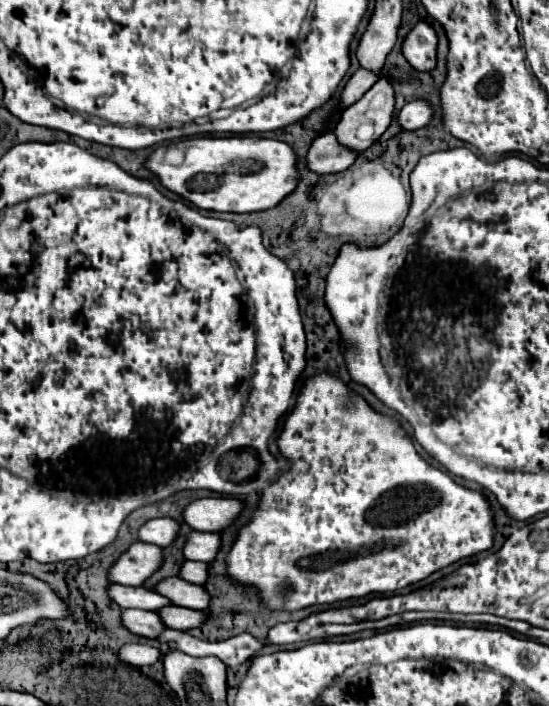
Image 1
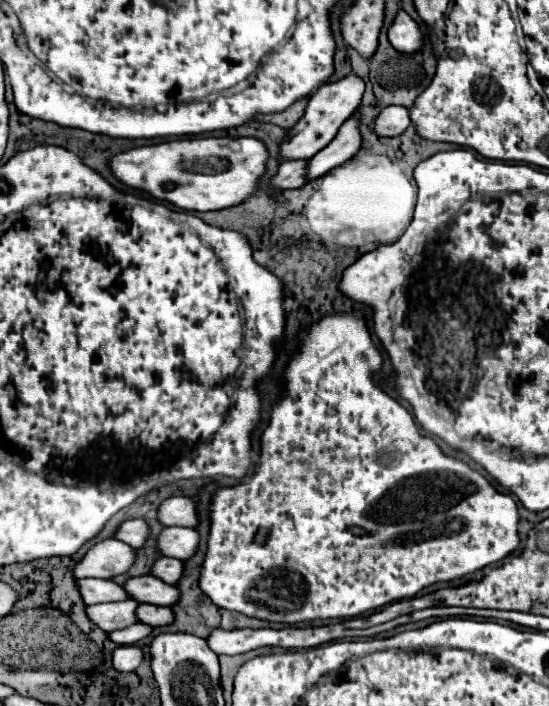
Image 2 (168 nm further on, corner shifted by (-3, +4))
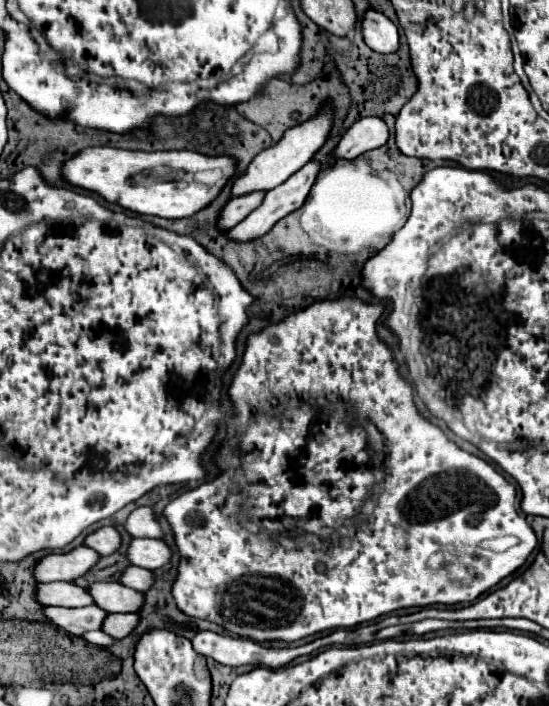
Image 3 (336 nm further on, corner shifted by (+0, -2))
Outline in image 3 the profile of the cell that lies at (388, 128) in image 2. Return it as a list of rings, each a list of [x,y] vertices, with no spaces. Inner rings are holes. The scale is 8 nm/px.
[[[377,116],[361,118],[345,132],[345,136],[339,140],[339,144],[335,146],[331,156],[343,158],[343,160],[353,160],[353,158],[361,156],[363,152],[383,146],[387,142],[387,138],[389,138],[389,128],[381,118],[377,118]]]

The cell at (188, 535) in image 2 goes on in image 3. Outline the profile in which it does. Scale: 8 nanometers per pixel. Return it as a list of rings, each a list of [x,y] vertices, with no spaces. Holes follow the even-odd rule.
[[[135,538],[129,542],[125,556],[127,556],[129,564],[133,564],[133,566],[139,566],[145,570],[157,570],[169,562],[171,550],[163,540]]]

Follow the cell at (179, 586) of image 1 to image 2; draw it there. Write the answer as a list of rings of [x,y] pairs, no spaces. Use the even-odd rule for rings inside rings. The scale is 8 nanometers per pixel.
[[[152,574],[130,578],[124,584],[124,588],[140,604],[146,602],[146,604],[158,604],[158,606],[172,606],[172,600],[176,600],[176,586],[164,584],[164,580]]]

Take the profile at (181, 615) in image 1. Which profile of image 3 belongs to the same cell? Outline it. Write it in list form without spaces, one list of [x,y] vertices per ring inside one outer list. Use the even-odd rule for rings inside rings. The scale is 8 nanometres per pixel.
[[[107,614],[101,630],[111,638],[119,640],[125,638],[137,626],[137,622],[139,622],[137,614]]]

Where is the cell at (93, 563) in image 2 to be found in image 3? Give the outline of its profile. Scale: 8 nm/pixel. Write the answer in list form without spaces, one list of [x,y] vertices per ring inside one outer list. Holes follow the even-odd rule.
[[[77,546],[65,554],[47,554],[35,564],[33,578],[37,582],[73,582],[75,578],[83,576],[97,560],[99,556],[87,546]]]

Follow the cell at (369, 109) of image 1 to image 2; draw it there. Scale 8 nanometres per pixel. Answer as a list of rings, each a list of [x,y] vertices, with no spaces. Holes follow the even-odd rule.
[[[356,110],[338,130],[334,140],[324,146],[308,164],[308,178],[316,180],[324,176],[324,172],[344,164],[362,148],[362,134],[360,134],[360,110]]]

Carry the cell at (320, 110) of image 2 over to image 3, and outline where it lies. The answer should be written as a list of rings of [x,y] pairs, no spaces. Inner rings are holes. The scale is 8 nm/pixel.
[[[325,106],[309,122],[303,122],[303,124],[299,124],[295,128],[289,128],[285,132],[283,140],[279,140],[271,148],[263,150],[261,154],[257,154],[253,158],[253,162],[247,166],[245,174],[241,174],[239,178],[233,180],[233,184],[231,184],[231,198],[243,196],[243,194],[251,194],[251,192],[267,192],[267,190],[273,190],[275,186],[283,184],[291,174],[295,174],[297,170],[301,170],[313,158],[313,154],[323,146],[323,142],[327,140],[329,128],[331,128],[331,118],[333,118],[333,114],[331,114],[329,106]]]

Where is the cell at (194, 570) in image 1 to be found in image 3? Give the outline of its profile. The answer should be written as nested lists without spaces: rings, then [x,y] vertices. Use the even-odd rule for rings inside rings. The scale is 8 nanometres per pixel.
[[[127,566],[119,580],[123,582],[123,586],[141,592],[141,590],[149,590],[149,586],[153,584],[153,572],[137,566]]]

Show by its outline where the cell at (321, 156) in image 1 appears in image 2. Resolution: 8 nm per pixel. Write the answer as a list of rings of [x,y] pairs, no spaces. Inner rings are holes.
[[[286,160],[282,162],[278,174],[272,178],[272,188],[276,192],[302,188],[304,184],[308,184],[308,160]]]

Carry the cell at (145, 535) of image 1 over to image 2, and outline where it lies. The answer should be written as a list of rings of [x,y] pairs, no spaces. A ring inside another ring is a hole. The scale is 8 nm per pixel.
[[[142,518],[126,520],[116,532],[116,538],[130,544],[132,548],[142,548],[146,544],[148,536],[150,536],[150,528],[148,528],[148,522]]]

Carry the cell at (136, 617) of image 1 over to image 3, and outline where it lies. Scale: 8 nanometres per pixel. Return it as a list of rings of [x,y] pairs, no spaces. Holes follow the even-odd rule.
[[[49,606],[49,608],[43,608],[43,616],[57,628],[65,630],[67,634],[81,636],[83,632],[89,632],[89,630],[101,630],[101,622],[107,616],[107,612],[99,610],[97,606],[85,606],[85,608]]]

